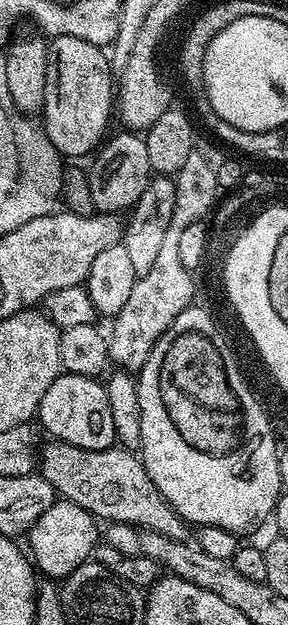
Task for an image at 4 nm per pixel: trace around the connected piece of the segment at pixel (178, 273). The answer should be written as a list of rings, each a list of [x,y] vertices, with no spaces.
[[[195,150],[175,173],[175,214],[171,214],[171,226],[167,226],[167,235],[163,238],[159,255],[155,257],[151,270],[147,270],[147,274],[135,282],[135,290],[131,290],[123,310],[119,310],[119,314],[111,320],[113,336],[111,332],[107,340],[109,358],[118,369],[140,373],[155,342],[165,333],[167,326],[175,322],[184,308],[194,303],[195,276],[183,266],[179,258],[179,234],[191,223],[204,221],[213,212],[219,200],[216,172],[214,161],[209,161],[207,157],[201,156],[200,151]]]

